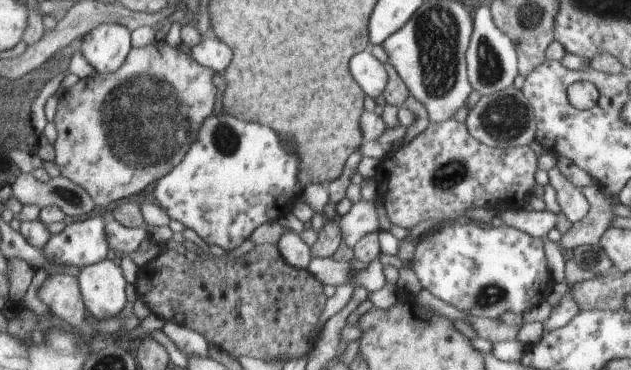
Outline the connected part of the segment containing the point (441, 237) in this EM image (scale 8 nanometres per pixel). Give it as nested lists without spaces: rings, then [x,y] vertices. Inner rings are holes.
[[[470,221],[433,230],[418,239],[411,269],[420,284],[436,298],[444,300],[468,315],[500,319],[505,312],[523,314],[546,301],[555,281],[548,270],[543,239],[530,236],[508,225],[486,226]]]

